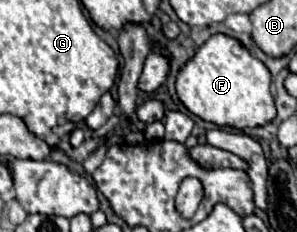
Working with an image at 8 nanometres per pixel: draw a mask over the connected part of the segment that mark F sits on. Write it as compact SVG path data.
M212 35L200 51L180 69L176 91L186 109L200 119L234 129L262 127L276 117L276 105L270 91L272 75L268 67L252 57L238 39L228 35Z

